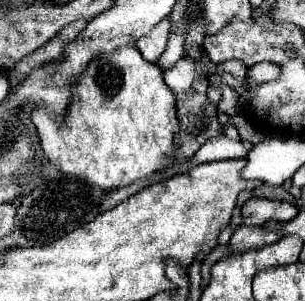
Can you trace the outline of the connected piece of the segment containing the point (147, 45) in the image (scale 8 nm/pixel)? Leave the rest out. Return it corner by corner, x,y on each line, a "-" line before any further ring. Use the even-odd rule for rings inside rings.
159,21
159,25
155,25
155,29
151,29
151,33
147,33
147,35
143,35
141,39
135,41
137,49
141,51
141,55
143,55
147,61
157,63
157,59
159,59
161,53
165,51
167,37
169,37
169,27
171,27
169,21

